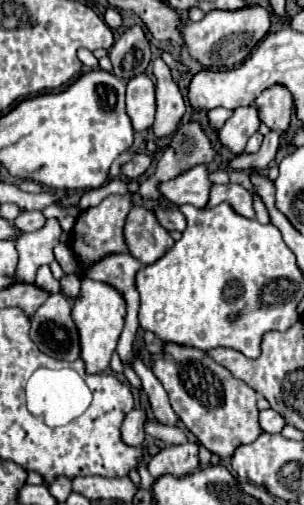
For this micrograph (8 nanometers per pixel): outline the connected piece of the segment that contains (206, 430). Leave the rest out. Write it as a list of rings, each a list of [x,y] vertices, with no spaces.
[[[168,343],[162,353],[152,355],[150,363],[152,373],[160,379],[170,397],[172,409],[210,453],[216,453],[222,459],[232,457],[238,445],[252,443],[262,433],[254,389],[232,377],[226,367],[212,361],[204,351]]]

